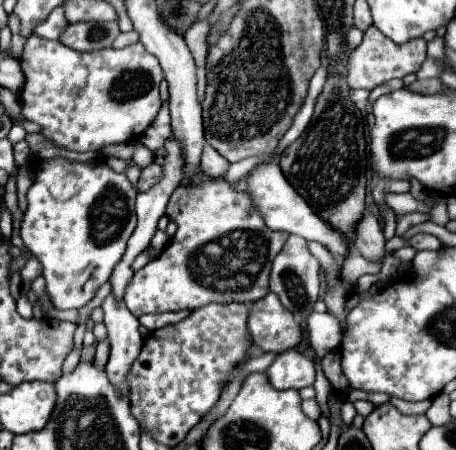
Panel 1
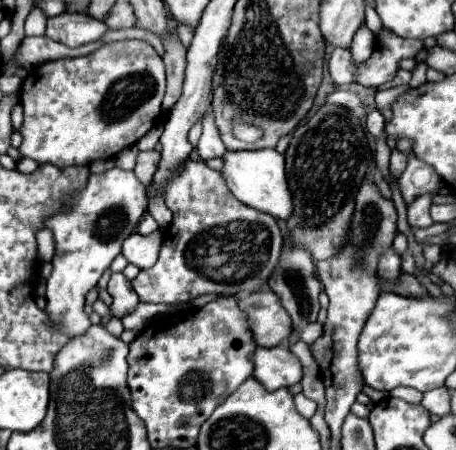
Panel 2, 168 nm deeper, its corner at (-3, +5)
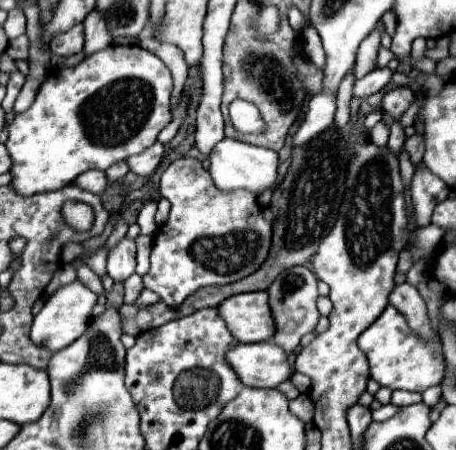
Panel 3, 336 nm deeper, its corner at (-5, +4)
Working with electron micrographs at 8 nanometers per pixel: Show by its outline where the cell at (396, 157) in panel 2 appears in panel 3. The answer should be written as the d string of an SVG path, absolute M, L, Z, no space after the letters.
M413 135L413 137L409 137L407 141L405 141L405 147L403 147L405 151L407 151L407 155L409 155L409 159L411 159L411 163L413 165L419 165L421 163L421 157L423 157L423 151L425 151L425 145L423 145L423 139L421 139L421 135Z

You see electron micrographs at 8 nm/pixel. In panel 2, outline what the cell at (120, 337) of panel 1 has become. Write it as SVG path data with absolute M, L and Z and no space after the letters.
M113 272L109 286L107 286L109 294L113 296L113 304L111 304L111 312L117 318L123 318L129 310L133 310L139 302L139 296L135 294L135 290L131 288L131 282L125 278L123 272Z

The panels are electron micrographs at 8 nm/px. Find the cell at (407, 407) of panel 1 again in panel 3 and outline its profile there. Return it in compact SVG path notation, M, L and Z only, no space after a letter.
M393 391L393 405L403 407L403 405L413 405L413 403L421 403L421 393L411 393L411 391Z

